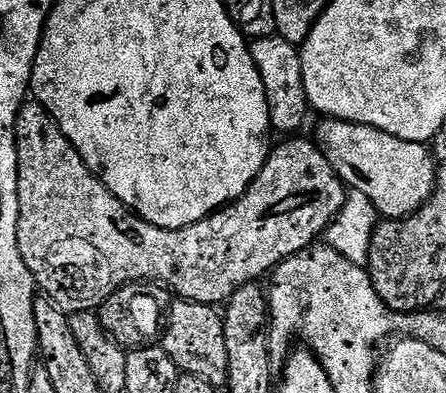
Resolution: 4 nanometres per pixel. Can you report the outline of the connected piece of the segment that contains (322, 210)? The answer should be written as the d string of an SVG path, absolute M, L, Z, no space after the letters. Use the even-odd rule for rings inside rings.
M26 101L22 105L20 113L17 114L17 184L19 185L17 244L19 245L19 253L23 257L27 269L33 274L34 284L40 290L42 287L45 290L42 292L66 313L97 311L116 290L125 284L140 284L142 281L146 281L145 279L154 279L157 283L166 283L174 291L174 296L183 299L210 305L225 305L241 286L264 280L264 275L266 278L280 263L287 261L292 255L307 251L314 246L326 234L326 231L333 223L333 219L344 207L347 188L335 173L333 166L327 161L324 151L317 146L312 138L297 138L301 137L286 138L281 141L285 143L279 144L278 147L276 144L270 150L267 161L263 165L261 172L255 177L255 181L245 190L245 194L238 197L234 203L222 207L219 211L212 212L205 219L200 219L195 225L156 227L148 223L146 219L141 218L141 216L134 215L129 208L123 205L123 201L119 201L119 197L115 197L111 193L111 189L107 189L107 185L103 185L101 178L86 165L83 157L71 145L71 141L67 141L67 137L59 129L59 125L49 115L49 111L43 104L36 101Z

